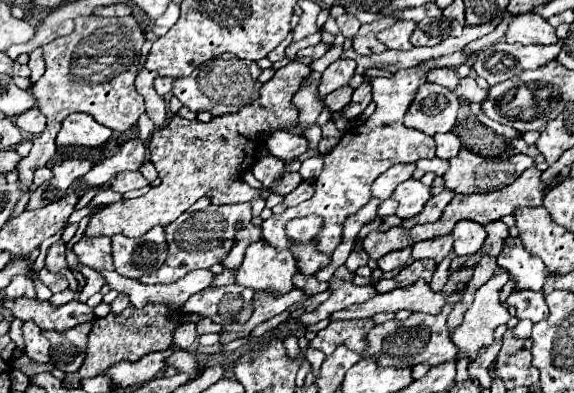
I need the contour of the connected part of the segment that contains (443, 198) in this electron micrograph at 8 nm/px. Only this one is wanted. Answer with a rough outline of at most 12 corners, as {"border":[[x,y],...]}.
{"border":[[450,189],[426,203],[424,211],[402,225],[412,227],[418,223],[432,223],[440,219],[454,193]]}

